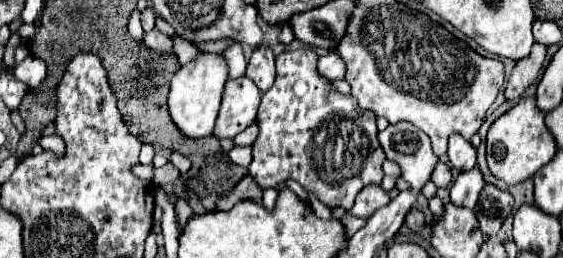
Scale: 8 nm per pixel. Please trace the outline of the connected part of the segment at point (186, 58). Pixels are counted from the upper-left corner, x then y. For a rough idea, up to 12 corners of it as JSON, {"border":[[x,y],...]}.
{"border":[[173,38],[173,52],[179,64],[191,62],[203,50],[191,42]]}

